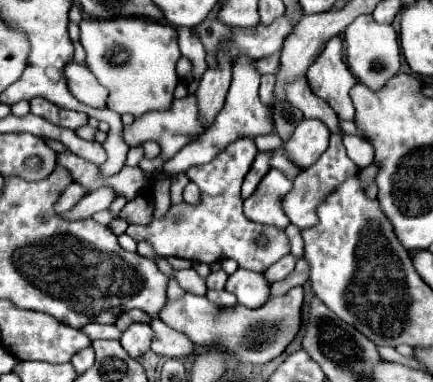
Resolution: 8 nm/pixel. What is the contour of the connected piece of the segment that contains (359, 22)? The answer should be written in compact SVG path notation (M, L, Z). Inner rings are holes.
M360 16L346 28L344 52L350 72L370 90L380 90L400 68L400 48L394 28L390 24L378 24L372 16Z

